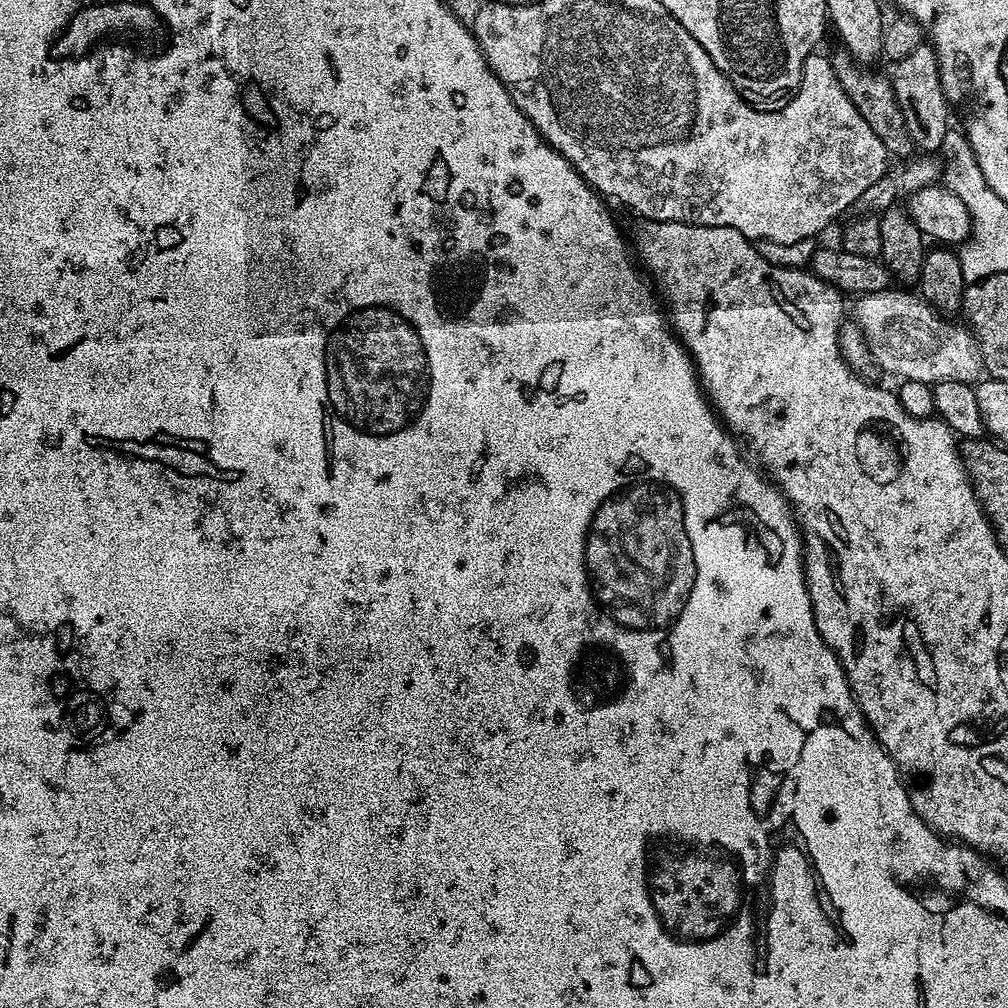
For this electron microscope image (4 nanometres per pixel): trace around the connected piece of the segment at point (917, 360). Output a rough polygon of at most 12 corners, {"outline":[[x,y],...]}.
{"outline":[[912,290],[860,296],[889,377],[975,385],[975,336]]}

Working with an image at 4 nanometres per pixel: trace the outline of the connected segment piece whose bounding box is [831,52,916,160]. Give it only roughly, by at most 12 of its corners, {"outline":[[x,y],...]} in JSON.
{"outline":[[848,53],[839,85],[888,154],[915,155],[891,79]]}

